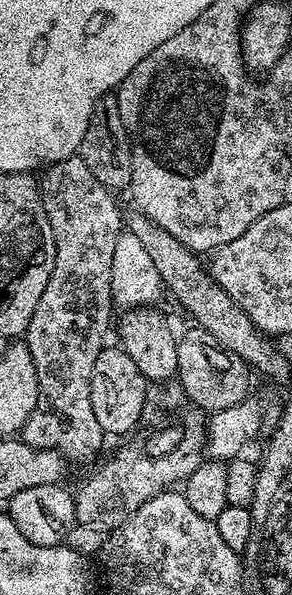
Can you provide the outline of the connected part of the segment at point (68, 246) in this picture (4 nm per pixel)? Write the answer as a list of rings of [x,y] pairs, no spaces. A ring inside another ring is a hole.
[[[79,156],[46,167],[41,174],[41,189],[45,216],[49,216],[49,228],[53,228],[55,267],[53,276],[49,276],[49,284],[45,284],[45,292],[41,292],[41,301],[33,312],[33,320],[29,320],[25,335],[29,354],[33,356],[33,368],[37,368],[39,395],[29,420],[23,425],[21,438],[38,450],[56,450],[72,463],[87,462],[98,456],[105,441],[101,424],[97,424],[97,416],[93,412],[91,381],[93,364],[97,364],[97,356],[105,349],[107,329],[113,326],[113,248],[117,244],[117,236],[124,229],[125,218],[123,214],[119,215],[116,195],[93,176],[85,160]]]

